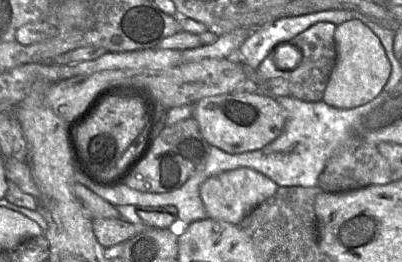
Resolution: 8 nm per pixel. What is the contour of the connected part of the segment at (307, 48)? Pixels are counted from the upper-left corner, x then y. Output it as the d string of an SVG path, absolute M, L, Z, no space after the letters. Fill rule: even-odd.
M318 22L288 41L302 53L302 61L294 70L280 70L273 62L275 48L256 69L258 80L268 81L282 78L288 82L290 96L305 102L320 102L337 63L337 50L334 39L336 25L331 22Z

